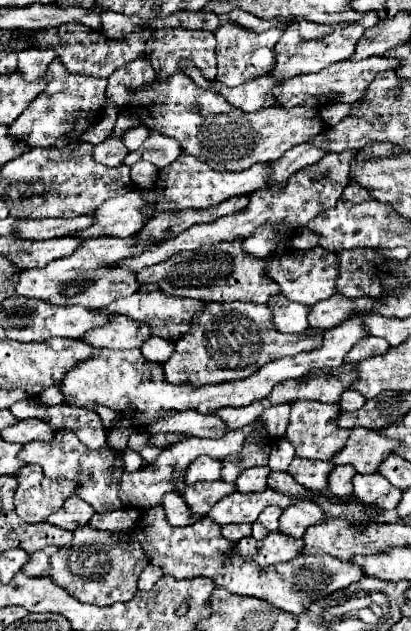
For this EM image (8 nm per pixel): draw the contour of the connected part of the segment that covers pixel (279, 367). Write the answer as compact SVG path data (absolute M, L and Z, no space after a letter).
M354 314L348 320L340 322L338 326L324 332L324 344L318 350L302 352L298 356L280 358L266 366L262 366L254 376L248 376L246 380L232 380L230 384L204 384L202 388L194 388L192 384L170 384L166 382L166 376L162 372L162 366L156 362L150 362L142 356L138 348L134 350L108 350L102 348L98 354L86 362L80 362L76 368L72 368L64 380L60 382L60 388L66 396L66 404L80 406L80 408L92 408L94 402L104 404L112 410L124 410L128 404L134 404L136 410L150 414L142 416L142 422L152 422L156 416L166 414L168 410L188 410L194 408L202 414L216 414L218 410L226 406L248 406L250 402L264 400L272 388L284 380L296 380L310 372L312 368L338 368L344 362L344 354L358 344L358 340L366 338L366 326L364 316Z

